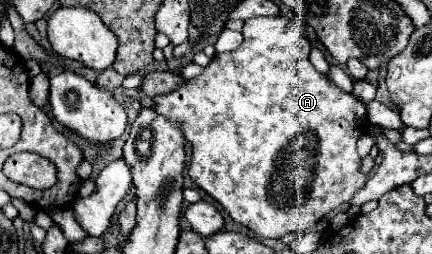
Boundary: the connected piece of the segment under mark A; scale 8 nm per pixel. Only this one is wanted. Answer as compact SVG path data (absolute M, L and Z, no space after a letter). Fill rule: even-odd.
M262 16L262 18L250 18L242 26L244 42L226 54L216 54L210 64L204 68L204 72L192 80L184 80L174 92L170 94L160 94L154 96L154 110L162 114L164 118L176 122L182 126L184 138L192 144L192 162L190 162L190 178L208 192L228 214L234 222L246 226L250 232L256 236L264 238L282 238L288 232L298 232L304 234L310 226L314 226L320 218L330 214L332 210L340 208L344 202L350 202L352 196L364 188L368 182L368 174L362 172L362 160L356 152L356 140L368 130L368 118L366 118L366 106L348 92L342 92L338 86L334 86L324 74L320 74L312 64L310 64L309 54L312 50L310 42L306 36L303 22L286 20L284 16Z

